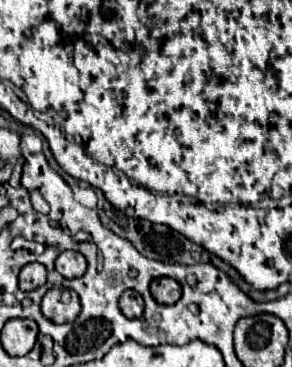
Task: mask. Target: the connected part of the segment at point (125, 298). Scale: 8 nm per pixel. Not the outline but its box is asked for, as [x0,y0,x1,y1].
[120,289,144,319]

